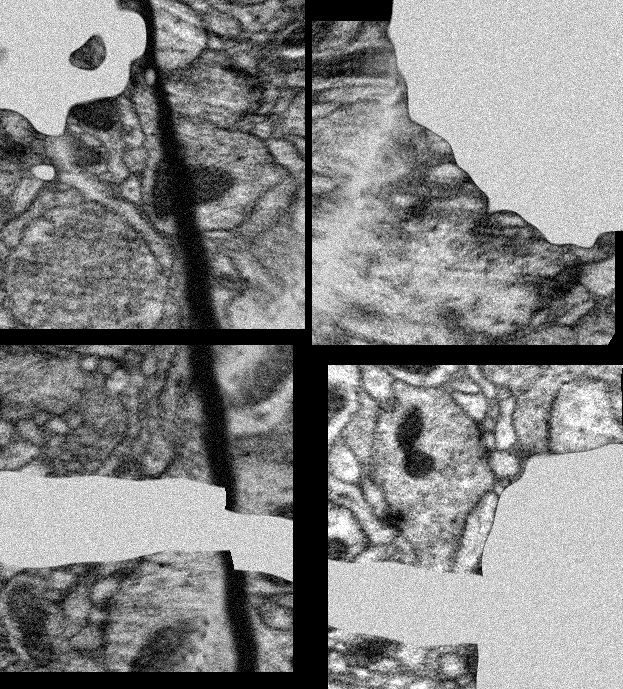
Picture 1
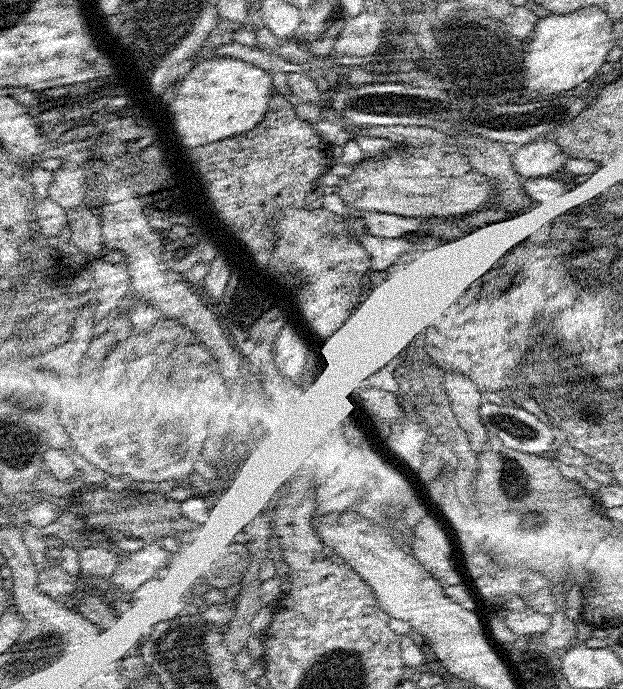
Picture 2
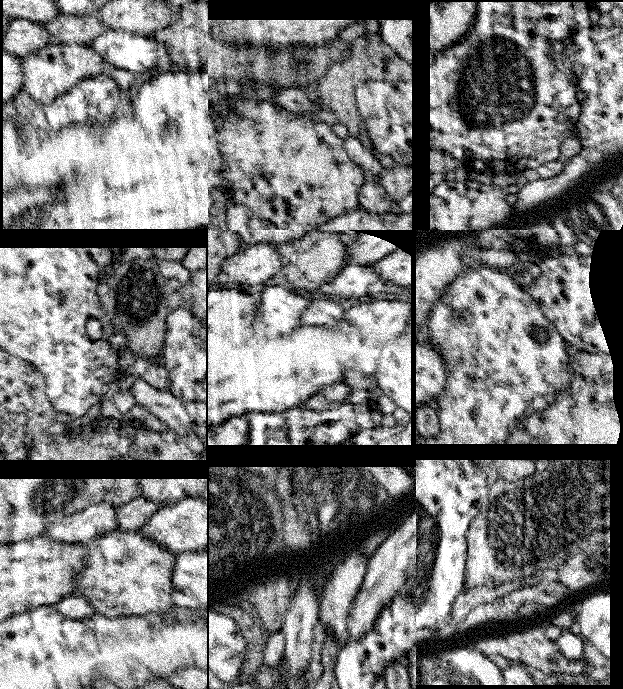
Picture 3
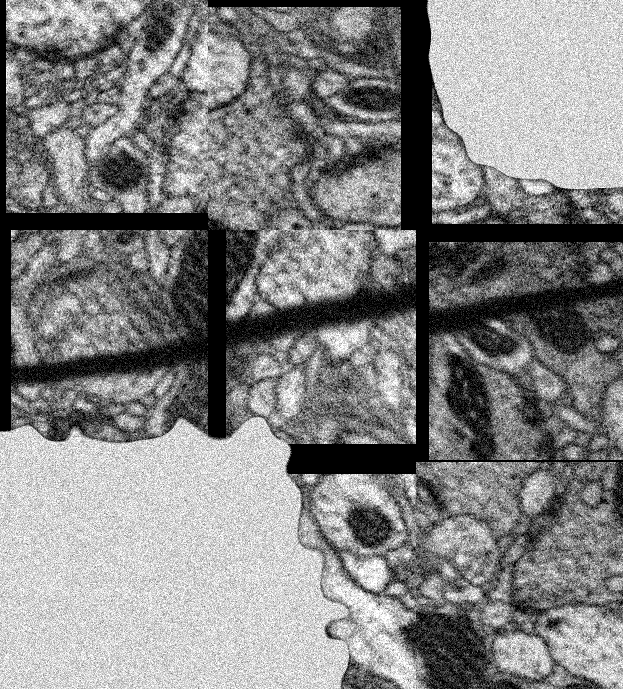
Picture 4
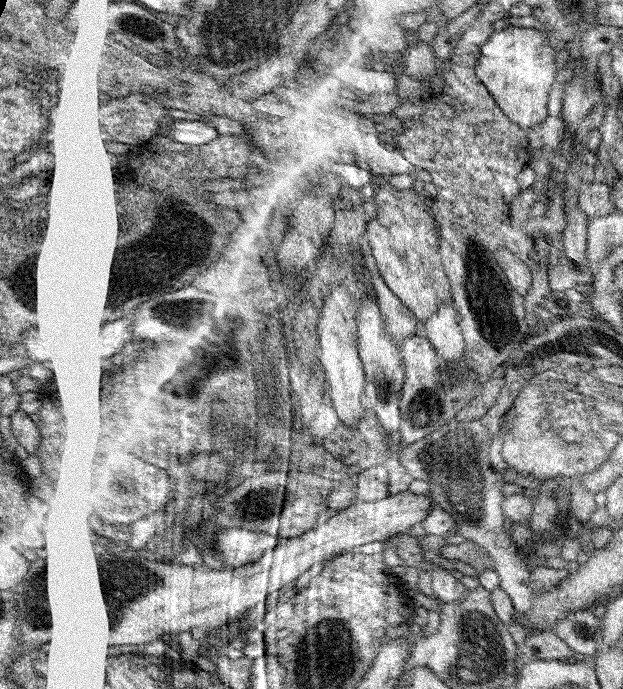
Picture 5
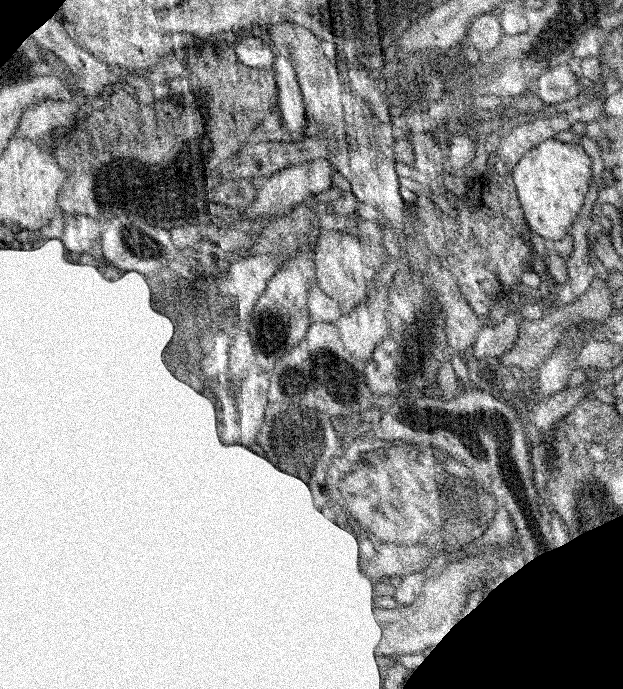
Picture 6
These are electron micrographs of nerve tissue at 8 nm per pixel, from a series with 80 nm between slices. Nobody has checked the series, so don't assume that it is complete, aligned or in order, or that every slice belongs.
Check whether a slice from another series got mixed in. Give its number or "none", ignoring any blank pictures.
3

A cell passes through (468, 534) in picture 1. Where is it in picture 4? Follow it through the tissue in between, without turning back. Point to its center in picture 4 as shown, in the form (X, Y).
(535, 491)

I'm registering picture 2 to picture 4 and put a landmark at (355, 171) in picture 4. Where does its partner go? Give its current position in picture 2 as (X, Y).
(371, 171)

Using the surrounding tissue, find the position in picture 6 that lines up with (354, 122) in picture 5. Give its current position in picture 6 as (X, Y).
(383, 162)

